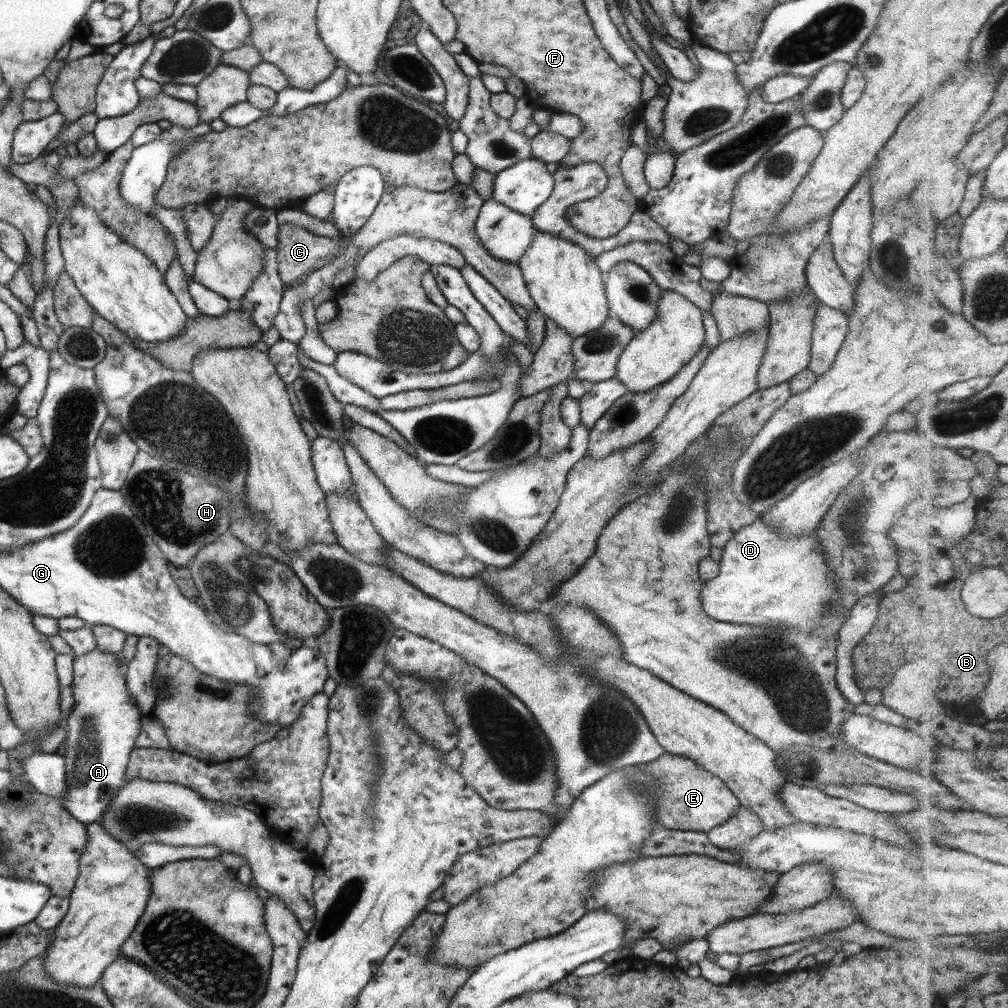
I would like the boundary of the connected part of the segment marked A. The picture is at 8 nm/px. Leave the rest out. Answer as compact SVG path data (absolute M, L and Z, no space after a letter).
M93 649L91 652L74 656L70 689L73 704L63 719L64 742L61 755L65 768L65 797L61 799L63 810L84 826L97 822L106 806L124 786L125 769L129 754L134 750L135 738L141 728L142 712L129 696L125 686L125 666L118 663L118 655Z

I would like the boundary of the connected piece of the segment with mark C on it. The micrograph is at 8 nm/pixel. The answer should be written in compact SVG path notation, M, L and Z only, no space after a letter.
M289 222L278 225L277 274L283 285L291 285L303 274L314 272L334 250L342 246L343 238L313 236Z

